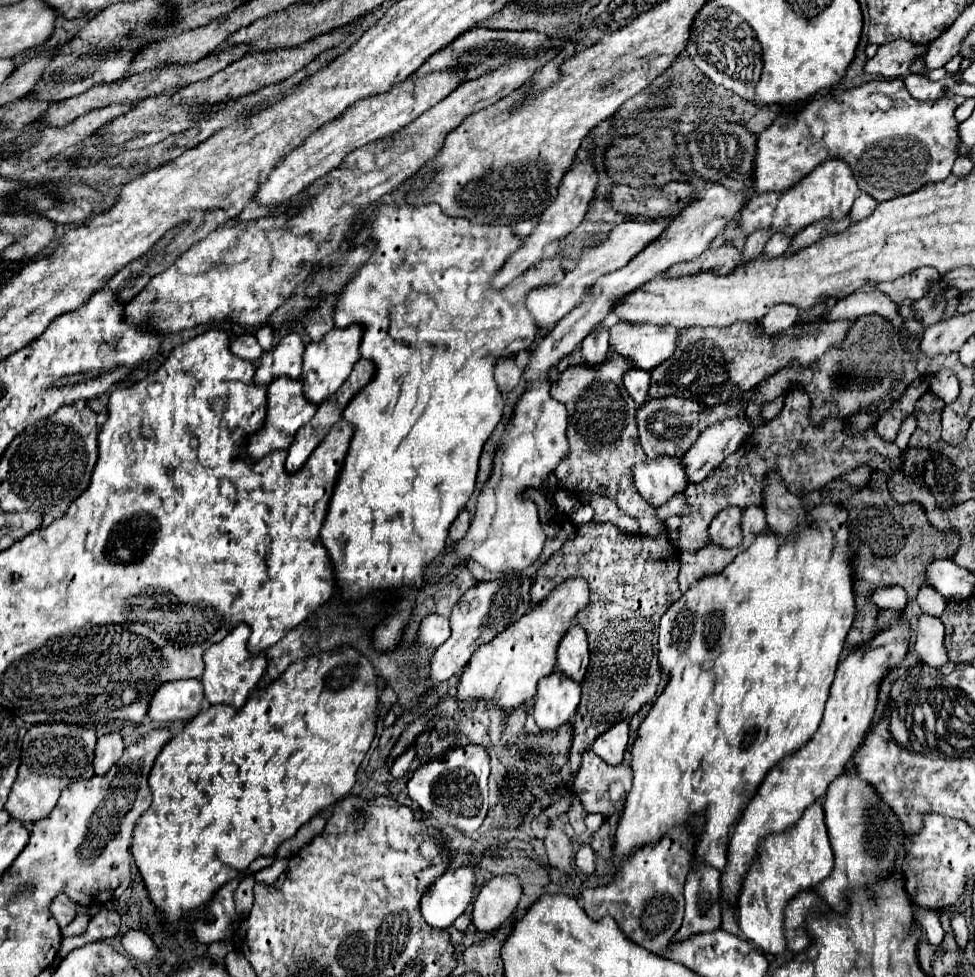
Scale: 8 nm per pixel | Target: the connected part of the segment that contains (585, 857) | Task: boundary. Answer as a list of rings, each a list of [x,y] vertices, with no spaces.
[[[583,844],[577,854],[575,854],[575,864],[579,868],[579,872],[583,872],[585,876],[591,876],[595,872],[595,854],[591,850],[589,844]]]

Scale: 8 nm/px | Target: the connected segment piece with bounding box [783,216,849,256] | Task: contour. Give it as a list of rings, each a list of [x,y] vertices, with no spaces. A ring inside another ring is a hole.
[[[849,216],[847,218],[843,218],[843,220],[839,220],[839,222],[829,222],[829,220],[821,220],[821,222],[815,222],[815,224],[811,224],[811,226],[807,226],[805,230],[801,230],[793,240],[791,240],[791,246],[787,248],[787,252],[783,254],[783,256],[787,256],[787,254],[795,254],[795,252],[799,252],[799,250],[803,250],[805,246],[811,246],[811,244],[815,244],[815,242],[819,242],[821,238],[825,238],[827,234],[839,234],[839,232],[845,232],[847,230],[847,226],[849,226]]]

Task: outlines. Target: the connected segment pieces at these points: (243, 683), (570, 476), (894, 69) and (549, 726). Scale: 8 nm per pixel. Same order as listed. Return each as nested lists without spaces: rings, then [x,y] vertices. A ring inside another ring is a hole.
[[[237,626],[233,634],[227,634],[221,642],[213,644],[205,654],[205,672],[201,676],[203,692],[209,704],[227,704],[233,708],[241,708],[249,696],[249,692],[255,688],[259,678],[263,676],[267,668],[265,654],[251,654],[247,650],[249,640],[249,626]]]
[[[611,352],[611,356],[607,356],[607,360],[599,366],[589,366],[583,362],[569,366],[559,374],[559,382],[551,384],[551,396],[565,404],[569,412],[569,456],[555,468],[555,476],[567,490],[577,494],[593,492],[611,498],[627,516],[639,522],[641,534],[667,532],[673,546],[677,546],[677,530],[669,532],[665,522],[655,518],[655,510],[639,496],[633,486],[631,468],[647,462],[647,456],[641,450],[637,434],[637,404],[623,388],[623,374],[631,368],[635,366],[629,362],[629,358]]]
[[[893,40],[879,46],[879,52],[865,64],[867,74],[881,74],[883,78],[901,78],[909,74],[915,58],[927,52],[929,44],[913,44],[909,40]]]
[[[559,670],[537,684],[533,716],[541,730],[557,730],[573,720],[581,698],[581,686]]]

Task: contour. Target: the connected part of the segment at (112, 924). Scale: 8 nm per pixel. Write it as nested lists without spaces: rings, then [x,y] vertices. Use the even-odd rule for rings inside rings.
[[[101,910],[95,918],[91,918],[87,930],[79,936],[71,936],[71,938],[63,938],[61,942],[61,952],[59,956],[67,956],[71,950],[81,948],[89,942],[97,942],[101,938],[113,938],[119,932],[119,924],[121,924],[121,916],[115,910]]]

